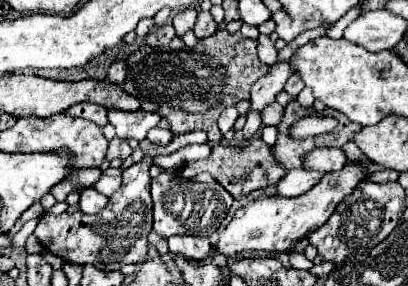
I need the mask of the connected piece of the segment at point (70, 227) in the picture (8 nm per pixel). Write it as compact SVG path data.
M201 130L187 132L175 136L167 146L153 146L149 140L141 142L141 148L145 150L145 156L141 162L133 164L123 172L123 186L109 198L107 206L95 214L87 216L81 212L67 214L63 212L61 216L55 214L43 214L37 222L35 236L43 244L43 248L65 262L71 264L91 264L99 270L121 270L125 264L137 264L143 262L147 256L147 236L153 226L153 202L151 202L151 176L149 176L149 166L155 156L163 154L173 154L175 150L189 146L189 144L205 144L207 136Z

